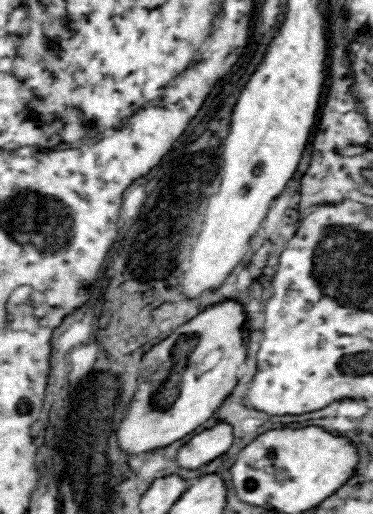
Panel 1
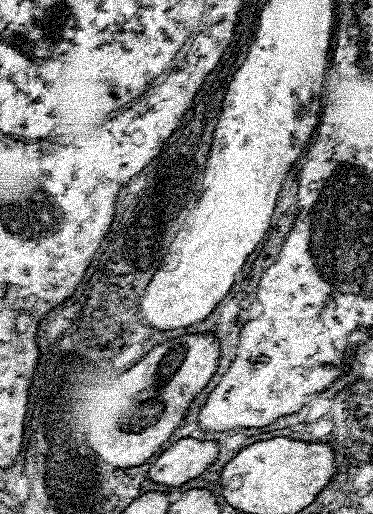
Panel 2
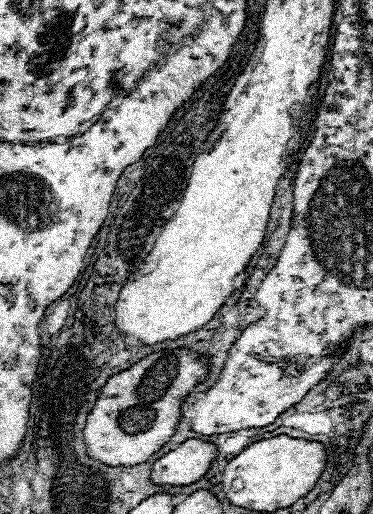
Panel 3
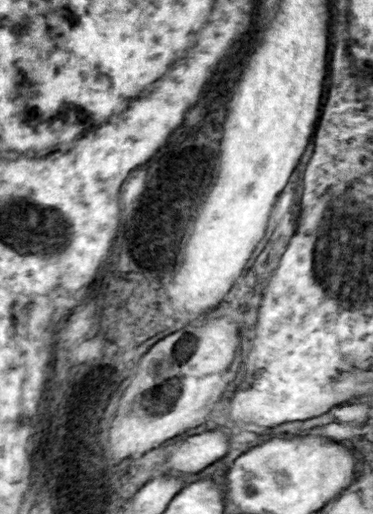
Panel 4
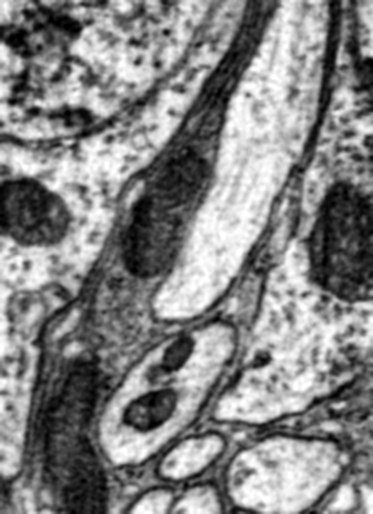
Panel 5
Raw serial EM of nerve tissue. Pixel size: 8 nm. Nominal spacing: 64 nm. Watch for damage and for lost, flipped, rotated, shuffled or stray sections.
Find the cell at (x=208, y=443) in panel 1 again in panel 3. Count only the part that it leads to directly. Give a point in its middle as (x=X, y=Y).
(x=185, y=464)

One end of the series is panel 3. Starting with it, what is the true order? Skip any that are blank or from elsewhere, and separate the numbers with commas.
3, 2, 5, 4, 1

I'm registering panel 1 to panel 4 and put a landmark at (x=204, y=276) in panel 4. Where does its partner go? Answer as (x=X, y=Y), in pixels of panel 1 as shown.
(x=202, y=274)

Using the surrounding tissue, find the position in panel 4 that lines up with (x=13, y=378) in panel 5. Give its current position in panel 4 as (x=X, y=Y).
(x=16, y=387)

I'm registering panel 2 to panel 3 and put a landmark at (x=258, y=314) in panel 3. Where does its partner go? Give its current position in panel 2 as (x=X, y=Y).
(x=252, y=312)

